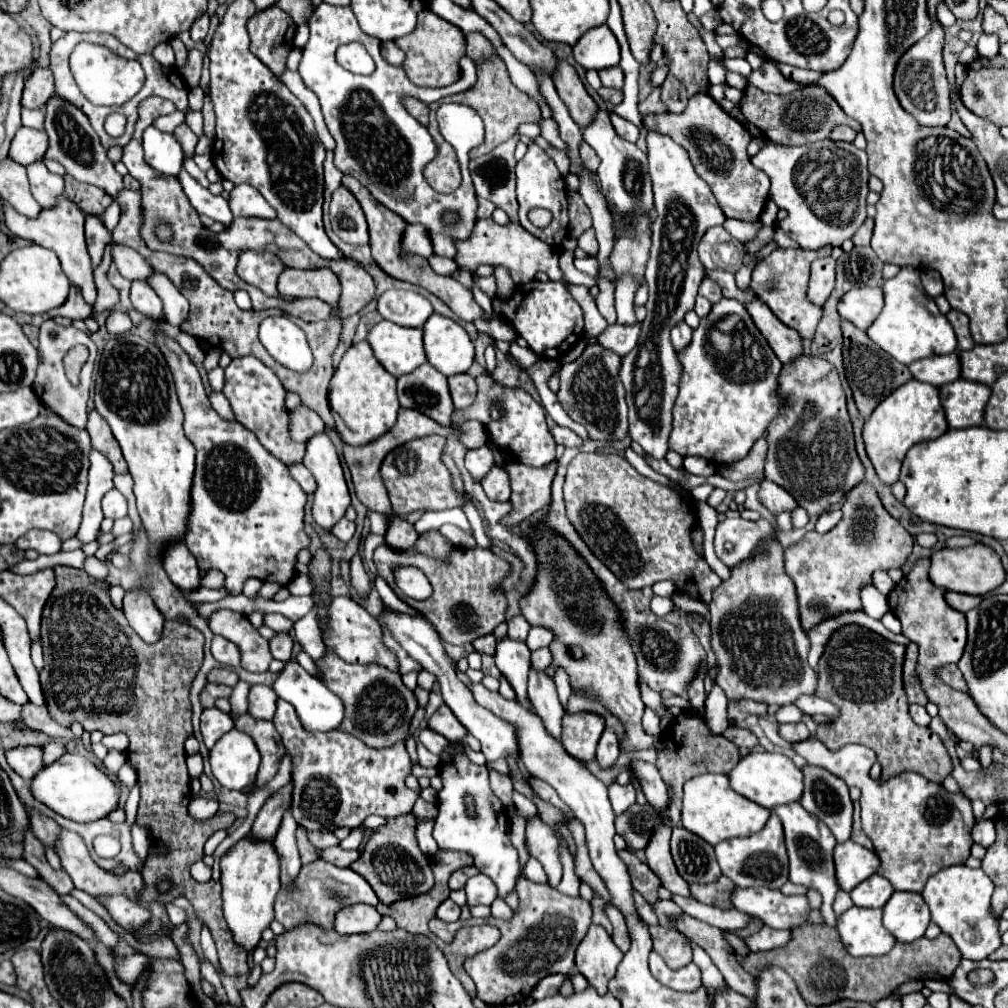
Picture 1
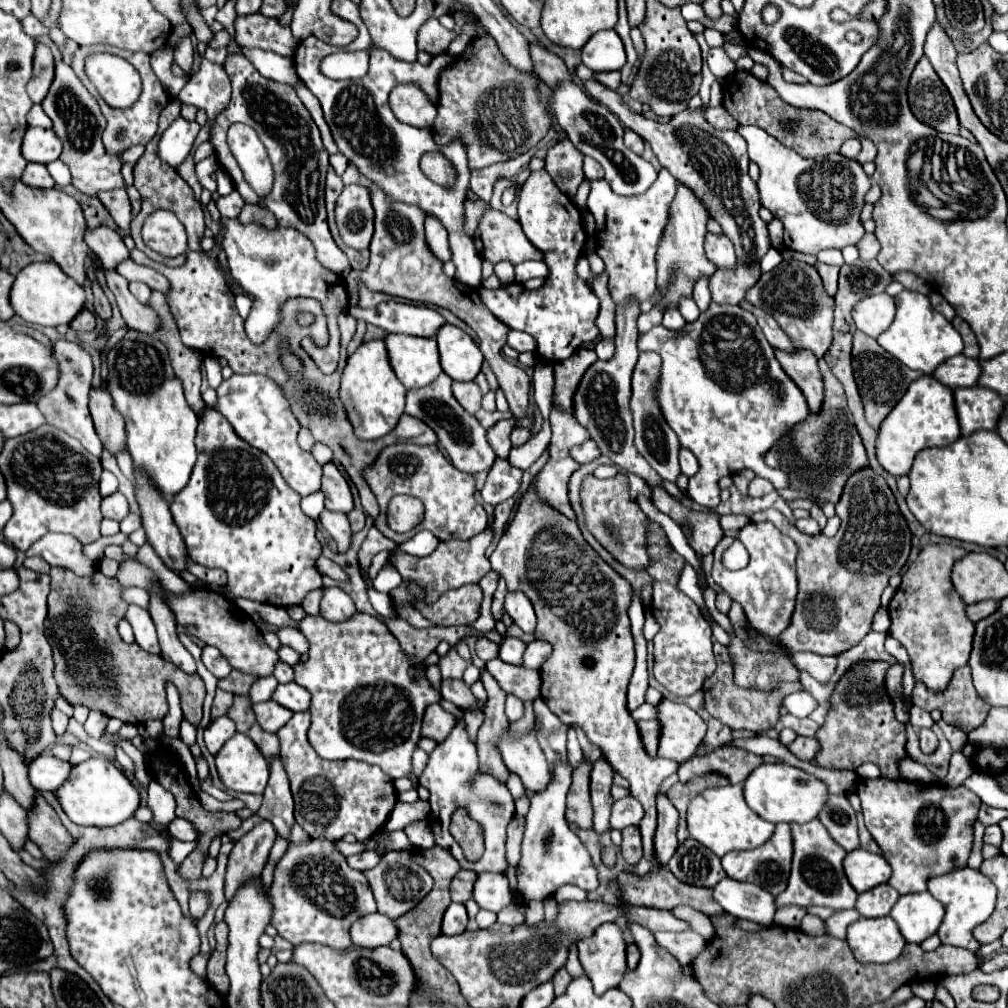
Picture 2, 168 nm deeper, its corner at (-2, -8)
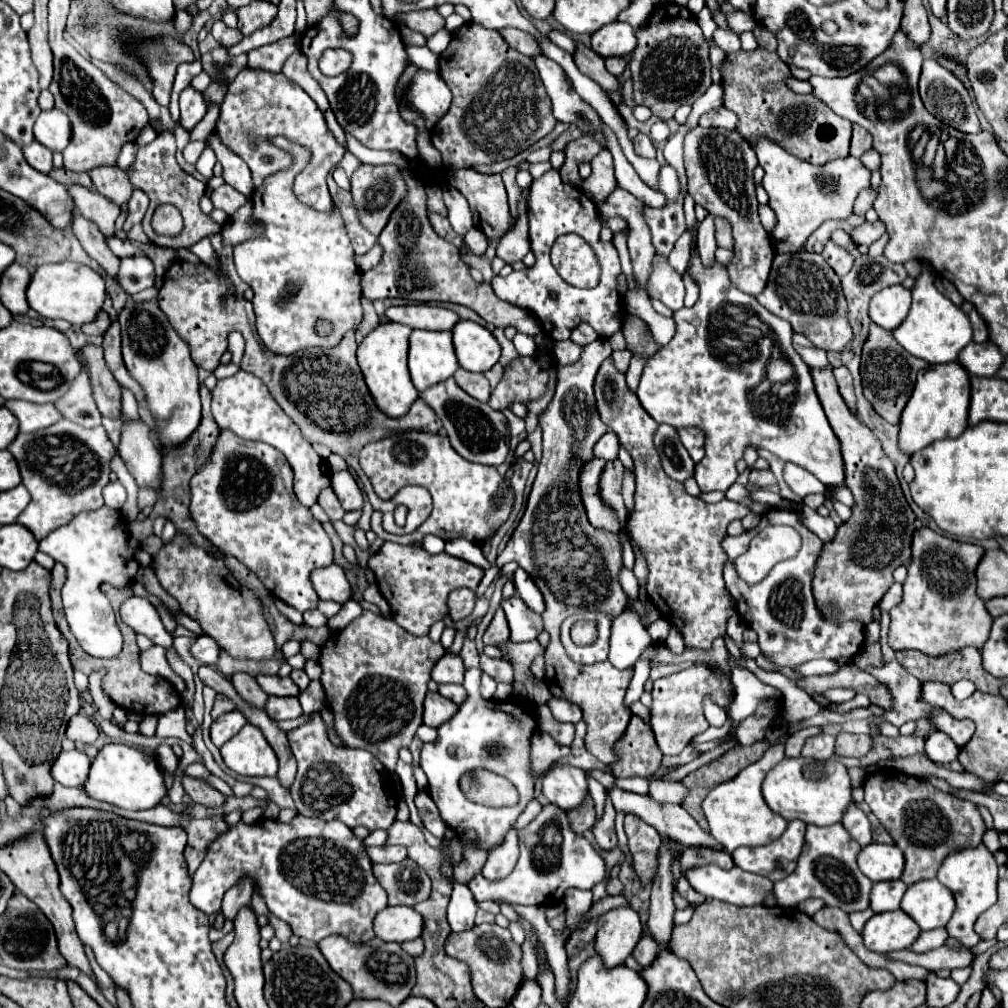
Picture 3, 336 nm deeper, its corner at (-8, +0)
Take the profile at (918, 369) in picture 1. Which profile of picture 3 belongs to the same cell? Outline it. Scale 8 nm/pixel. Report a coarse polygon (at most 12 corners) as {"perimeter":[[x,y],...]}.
{"perimeter":[[972,341],[958,361],[970,375],[994,377],[1004,355],[992,341]]}

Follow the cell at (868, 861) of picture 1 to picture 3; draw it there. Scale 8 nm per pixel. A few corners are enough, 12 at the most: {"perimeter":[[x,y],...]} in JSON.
{"perimeter":[[870,843],[858,867],[874,883],[900,879],[904,853]]}

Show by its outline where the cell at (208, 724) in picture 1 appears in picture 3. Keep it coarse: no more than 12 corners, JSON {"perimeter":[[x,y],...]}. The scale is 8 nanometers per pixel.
{"perimeter":[[234,709],[218,717],[212,743],[222,747],[246,725],[246,717]]}

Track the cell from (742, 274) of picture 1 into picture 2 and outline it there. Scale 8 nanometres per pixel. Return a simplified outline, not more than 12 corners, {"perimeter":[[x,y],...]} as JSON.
{"perimeter":[[770,249],[760,269],[762,273],[772,271],[782,261],[782,255],[776,249]]}

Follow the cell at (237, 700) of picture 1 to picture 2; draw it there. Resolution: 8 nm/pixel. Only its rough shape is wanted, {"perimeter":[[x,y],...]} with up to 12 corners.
{"perimeter":[[274,675],[256,679],[248,691],[250,703],[268,701],[278,681]]}

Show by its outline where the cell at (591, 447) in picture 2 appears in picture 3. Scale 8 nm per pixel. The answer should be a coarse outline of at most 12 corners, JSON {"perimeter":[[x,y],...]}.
{"perimeter":[[614,431],[598,441],[594,455],[604,461],[614,461],[620,447]]}

